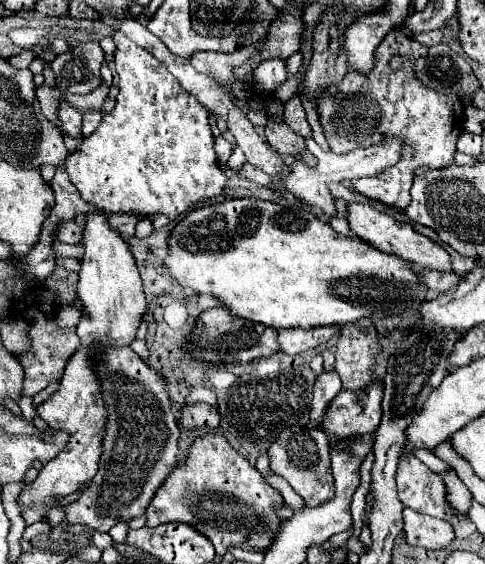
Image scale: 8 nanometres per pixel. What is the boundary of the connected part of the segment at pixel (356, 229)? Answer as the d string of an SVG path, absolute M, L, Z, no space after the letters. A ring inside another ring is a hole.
M360 203L346 205L346 221L354 235L364 237L364 241L372 241L372 245L376 245L378 249L384 249L384 253L396 253L398 257L404 257L406 261L412 261L414 265L424 267L424 269L452 271L450 255L440 245L432 243L432 239L414 231L412 225L406 221L396 221L392 215L386 215L370 205L360 205Z

